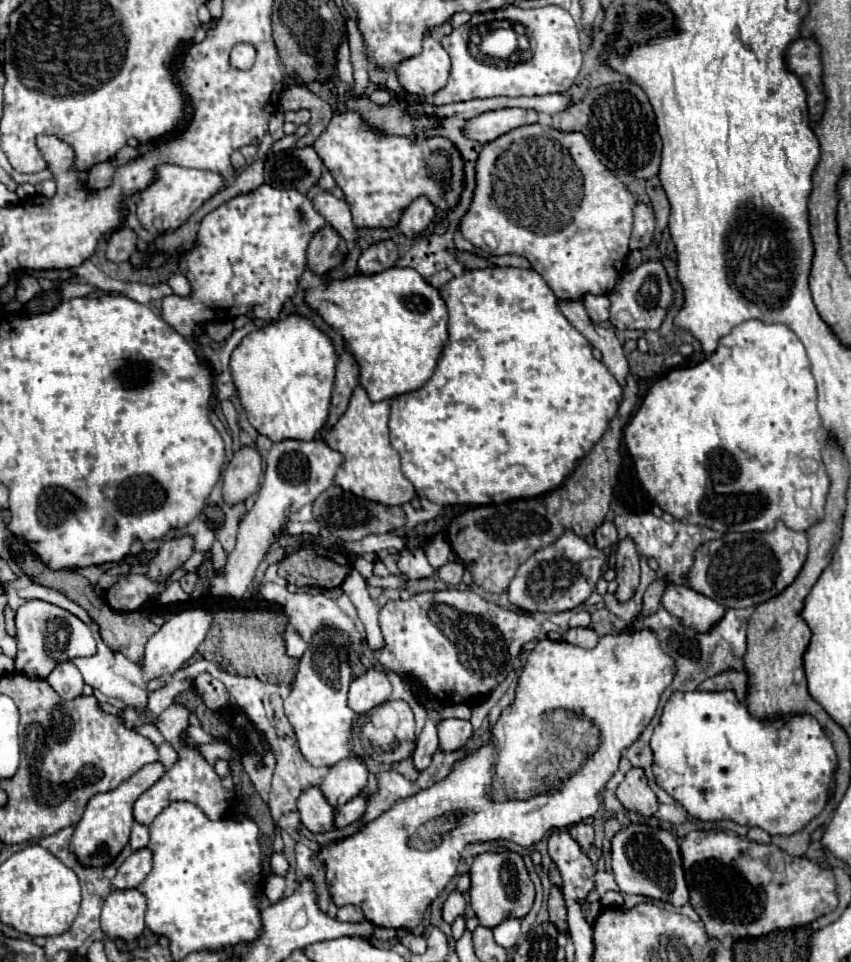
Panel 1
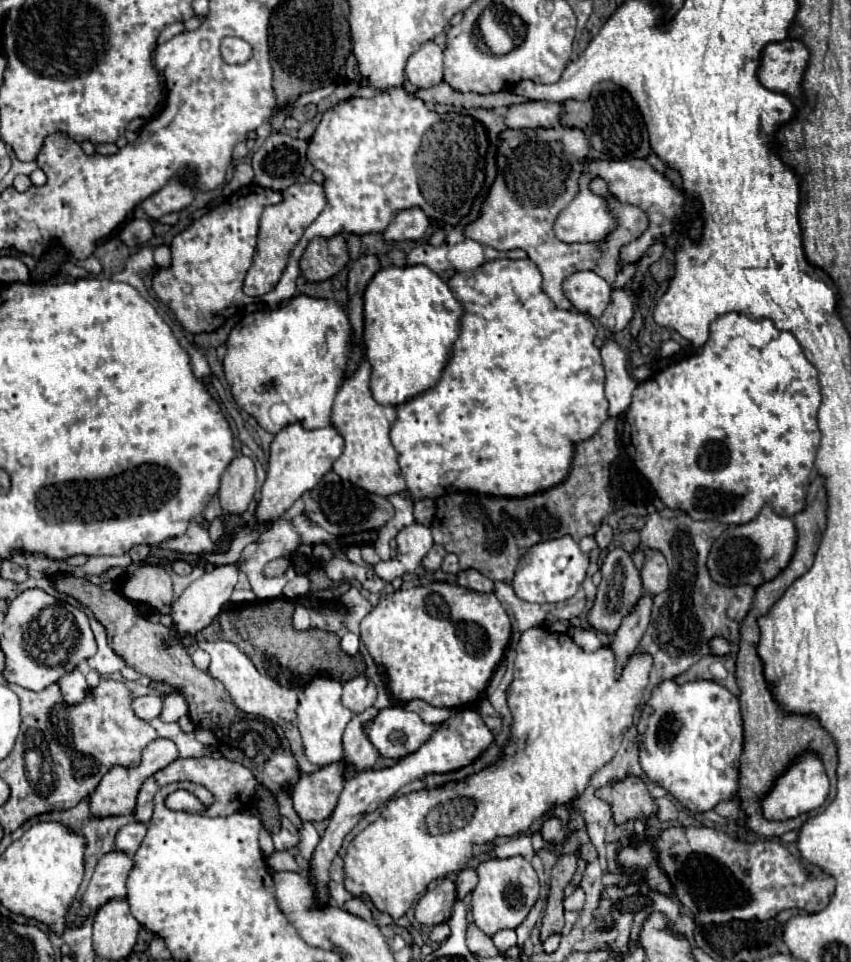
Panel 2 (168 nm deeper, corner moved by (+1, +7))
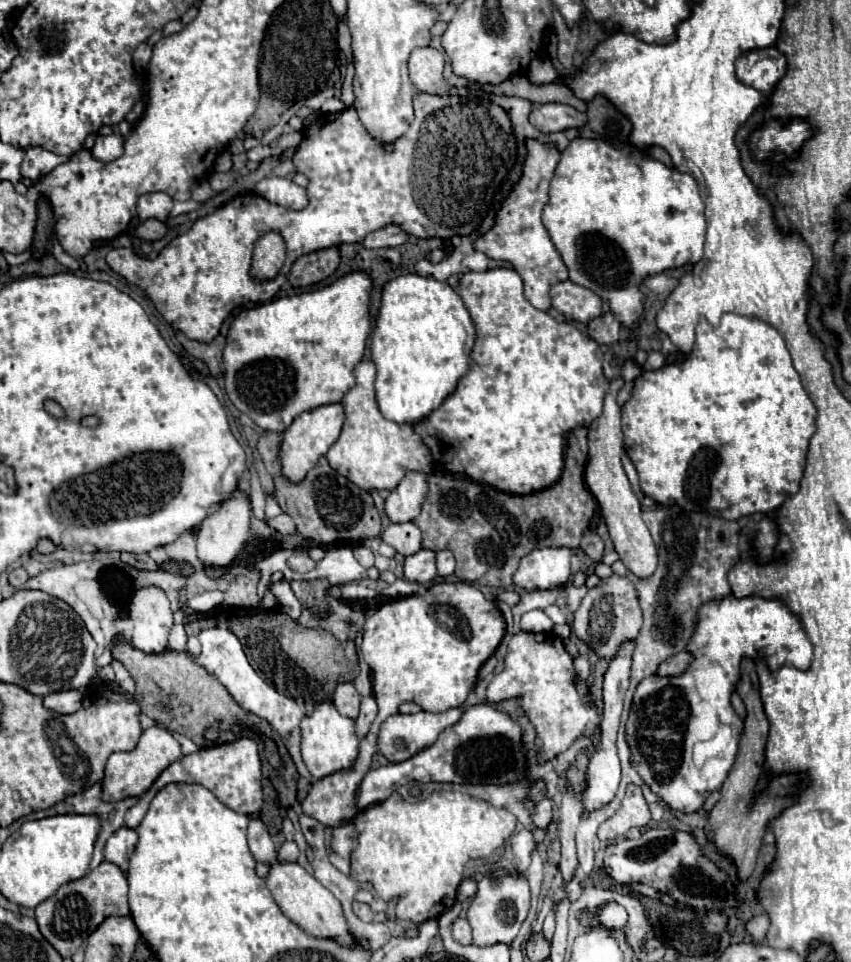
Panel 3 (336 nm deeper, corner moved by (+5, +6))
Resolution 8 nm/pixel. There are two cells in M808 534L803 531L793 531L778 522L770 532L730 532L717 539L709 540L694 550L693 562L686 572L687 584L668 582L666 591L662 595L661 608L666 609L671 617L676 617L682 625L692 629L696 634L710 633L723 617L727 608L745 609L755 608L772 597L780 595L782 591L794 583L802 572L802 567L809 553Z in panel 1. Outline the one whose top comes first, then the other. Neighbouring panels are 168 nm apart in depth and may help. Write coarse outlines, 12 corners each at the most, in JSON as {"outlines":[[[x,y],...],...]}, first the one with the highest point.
{"outlines":[[[730,532],[694,550],[687,585],[732,609],[794,583],[808,534]],[[668,582],[661,608],[696,634],[727,607],[687,584]]]}

